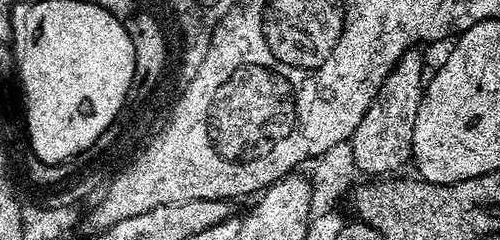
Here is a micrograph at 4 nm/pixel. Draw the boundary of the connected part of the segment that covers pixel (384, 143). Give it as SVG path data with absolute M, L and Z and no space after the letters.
M411 48L400 56L400 60L388 72L380 84L360 128L356 128L350 139L355 164L366 176L390 176L412 158L412 132L416 128L416 112L422 99L424 74L422 78L422 58L417 49Z

